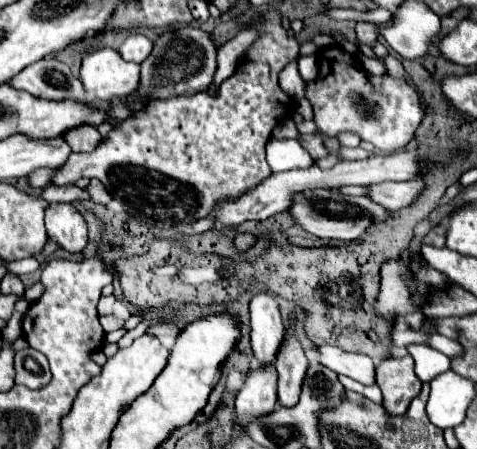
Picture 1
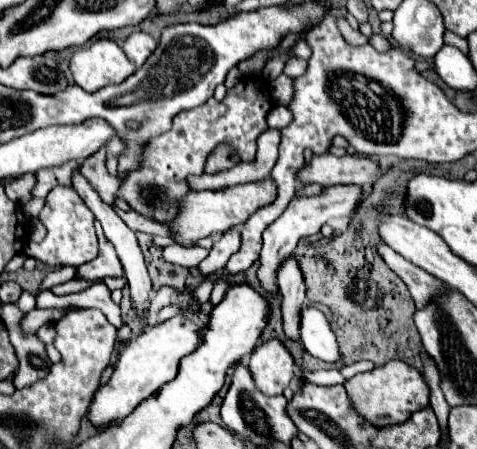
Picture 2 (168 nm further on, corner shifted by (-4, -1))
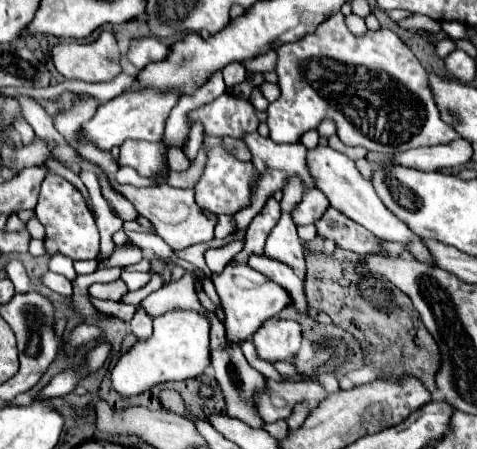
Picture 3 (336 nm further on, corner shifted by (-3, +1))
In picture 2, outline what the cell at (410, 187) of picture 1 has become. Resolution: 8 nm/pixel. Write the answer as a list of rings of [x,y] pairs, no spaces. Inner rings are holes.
[[[347,184],[347,186],[331,186],[327,188],[321,196],[311,196],[311,198],[293,198],[285,212],[263,232],[263,250],[259,258],[259,270],[257,278],[265,294],[275,296],[279,292],[277,286],[277,270],[279,266],[293,254],[297,242],[307,236],[319,234],[321,226],[333,218],[342,218],[342,233],[345,232],[351,222],[353,212],[357,212],[359,202],[363,200],[365,186],[361,184]]]

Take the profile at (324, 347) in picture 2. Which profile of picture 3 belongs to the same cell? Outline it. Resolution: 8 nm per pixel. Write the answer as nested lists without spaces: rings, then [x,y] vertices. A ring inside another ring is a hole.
[[[250,254],[248,256],[248,266],[252,266],[254,270],[266,274],[268,278],[272,278],[280,286],[284,286],[292,296],[294,308],[300,308],[304,312],[308,310],[306,296],[304,296],[304,282],[294,274],[294,270],[288,264],[278,262],[274,258],[268,258],[264,254]]]

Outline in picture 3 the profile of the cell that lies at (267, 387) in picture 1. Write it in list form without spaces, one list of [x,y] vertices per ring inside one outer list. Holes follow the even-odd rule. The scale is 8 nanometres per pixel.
[[[266,320],[252,336],[256,352],[262,360],[290,360],[300,352],[302,328],[296,320]]]

